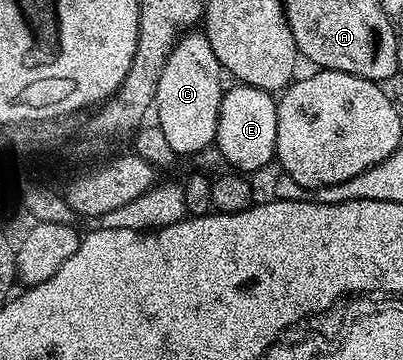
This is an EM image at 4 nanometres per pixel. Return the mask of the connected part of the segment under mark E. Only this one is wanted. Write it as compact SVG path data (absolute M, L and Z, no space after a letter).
M233 84L230 90L228 87L219 104L215 150L237 172L261 170L268 162L272 163L277 152L277 98L259 87L242 84Z

